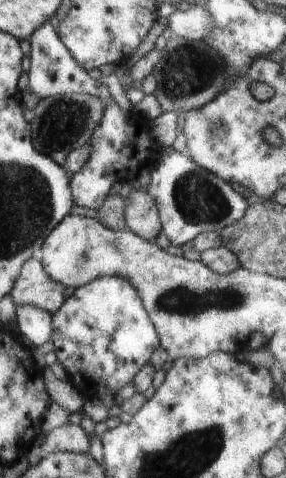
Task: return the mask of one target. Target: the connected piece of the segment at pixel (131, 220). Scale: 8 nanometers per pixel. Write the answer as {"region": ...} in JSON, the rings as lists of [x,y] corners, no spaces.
{"region":[[[139,189],[126,199],[124,218],[127,229],[154,243],[163,230],[157,202],[147,190]]]}

